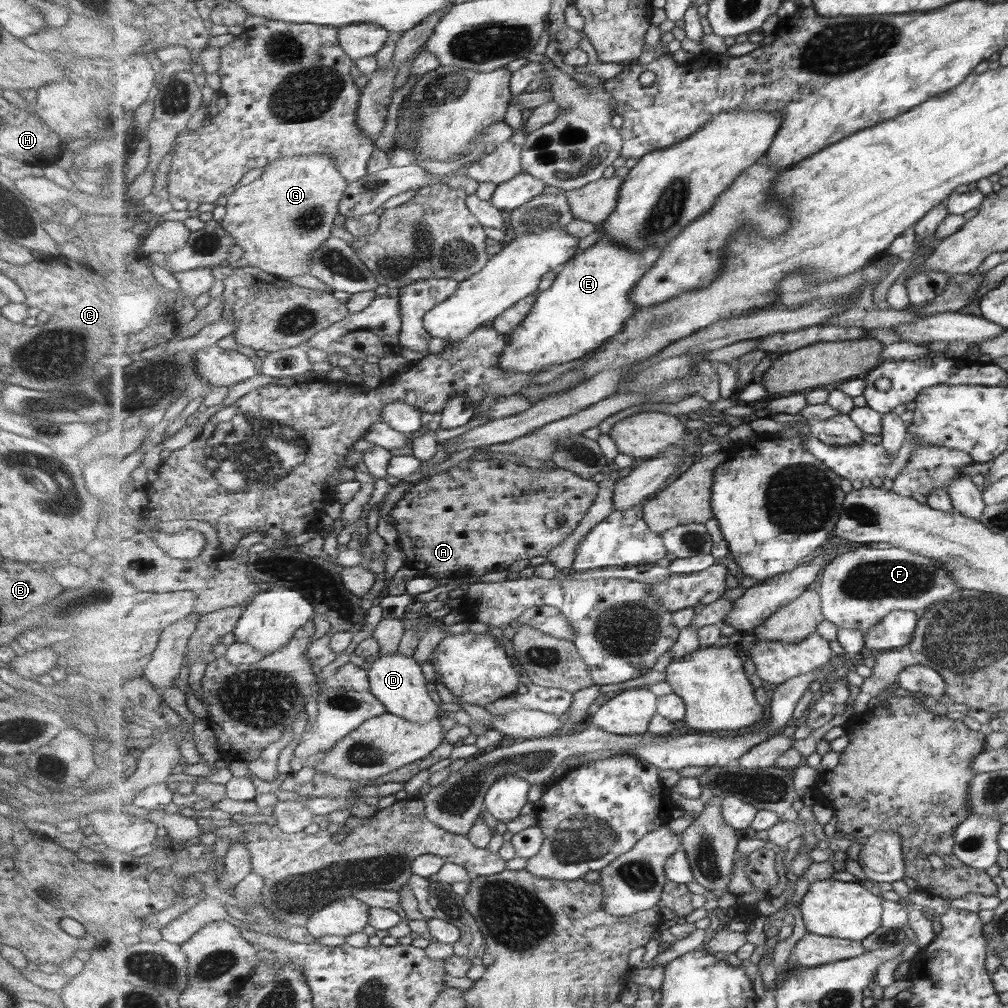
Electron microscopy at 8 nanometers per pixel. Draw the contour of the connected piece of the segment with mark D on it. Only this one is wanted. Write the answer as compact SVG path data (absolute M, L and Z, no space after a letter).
M379 654L369 662L370 692L387 707L387 713L399 715L401 718L427 724L441 712L441 706L429 696L429 688L421 665L414 655Z

